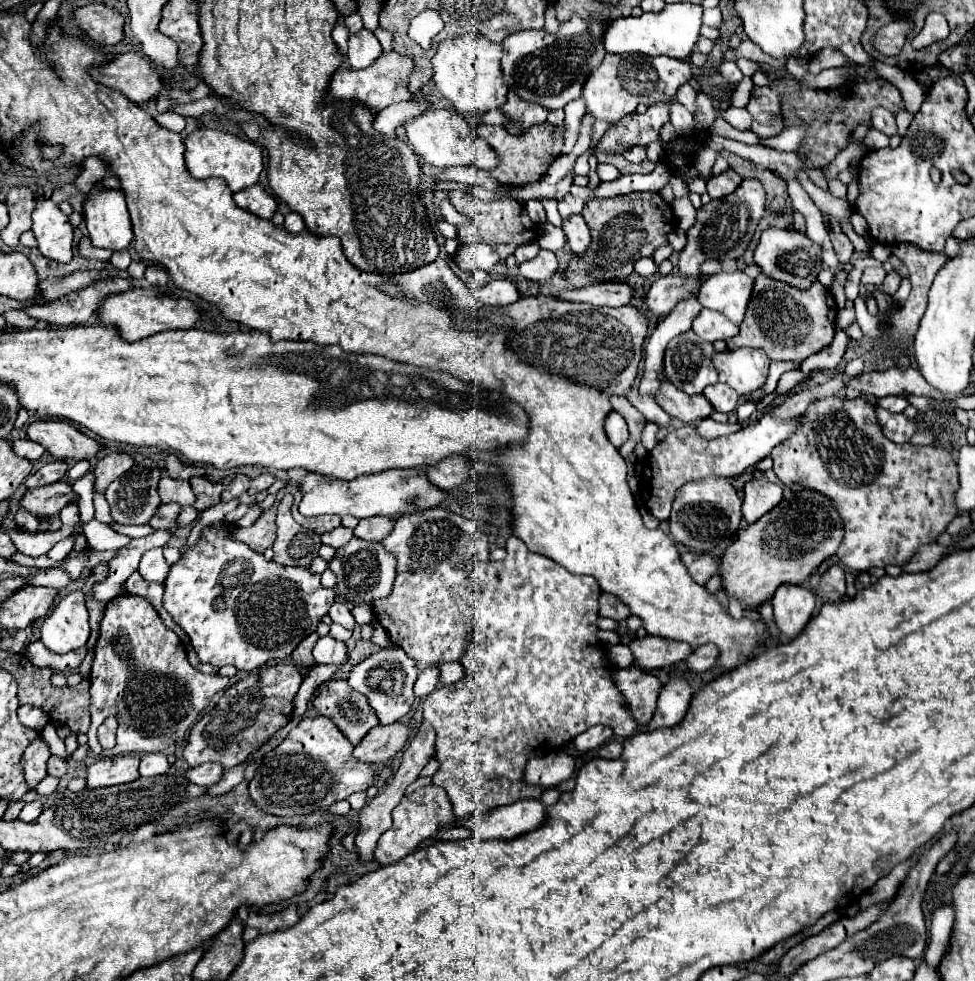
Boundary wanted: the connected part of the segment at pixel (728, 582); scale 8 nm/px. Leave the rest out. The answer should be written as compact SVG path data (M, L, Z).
M801 489L737 533L735 543L721 557L723 587L743 605L759 607L771 601L779 585L803 583L827 557L833 557L843 533L841 515L833 501L813 489Z

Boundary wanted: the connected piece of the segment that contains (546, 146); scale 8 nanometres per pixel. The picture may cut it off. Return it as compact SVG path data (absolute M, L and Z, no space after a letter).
M543 123L543 125L535 125L531 129L527 129L521 137L509 135L503 127L489 127L489 125L479 125L475 129L475 133L485 139L493 151L497 153L499 159L499 167L497 169L489 169L487 173L499 181L499 183L533 183L539 181L547 167L559 157L561 147L563 147L563 131L565 125L551 125L551 123Z

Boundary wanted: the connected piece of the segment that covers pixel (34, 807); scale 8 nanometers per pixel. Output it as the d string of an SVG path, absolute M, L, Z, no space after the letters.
M31 801L31 803L25 803L25 807L21 809L21 813L19 813L19 821L25 821L25 823L29 823L29 821L35 821L39 815L41 815L41 809L43 809L43 803L41 801Z

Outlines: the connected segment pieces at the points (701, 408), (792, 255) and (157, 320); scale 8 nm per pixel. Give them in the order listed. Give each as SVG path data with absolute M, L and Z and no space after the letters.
M663 379L663 385L661 385L655 401L665 409L665 413L669 413L685 423L695 423L699 419L709 417L715 411L703 395L687 395L683 391L675 389L667 379Z
M769 227L761 233L759 245L755 249L755 263L763 269L765 275L791 283L797 289L807 289L821 271L821 247L805 233L799 233L795 229Z
M131 289L125 293L117 293L107 297L99 305L99 317L105 325L115 325L123 339L137 341L145 339L149 335L155 335L159 331L169 329L191 329L193 323L211 323L207 313L201 313L195 309L195 303L191 299L177 299L169 297L157 289Z

